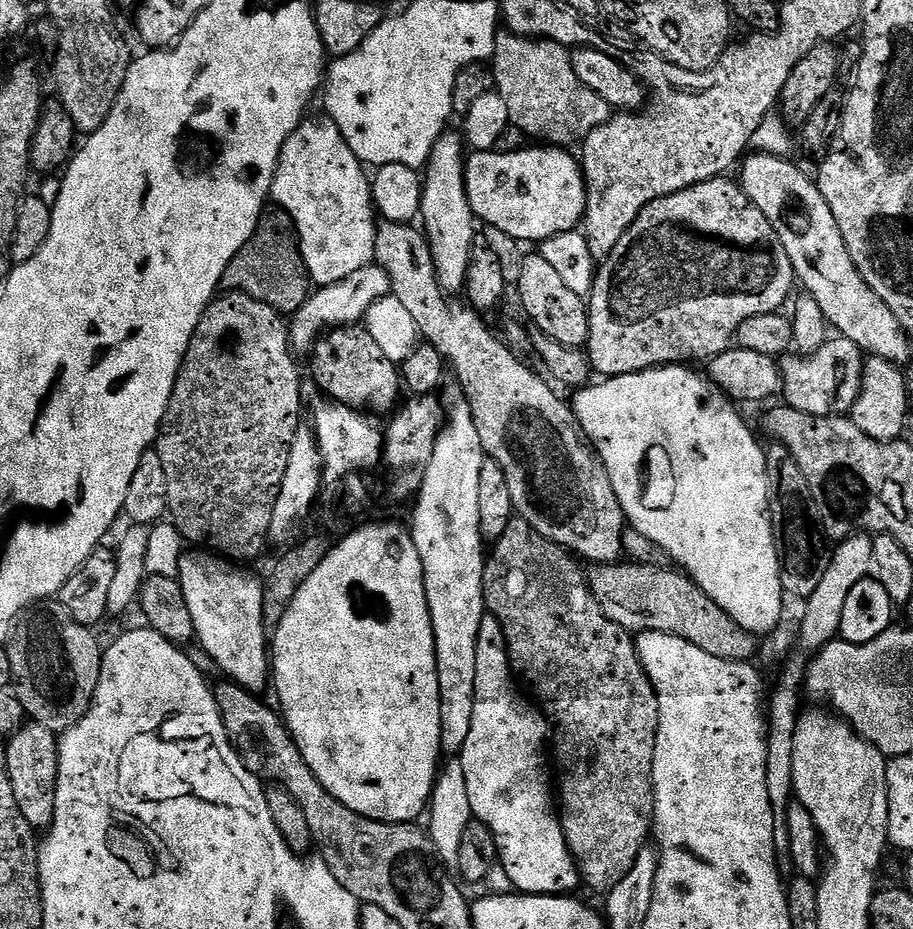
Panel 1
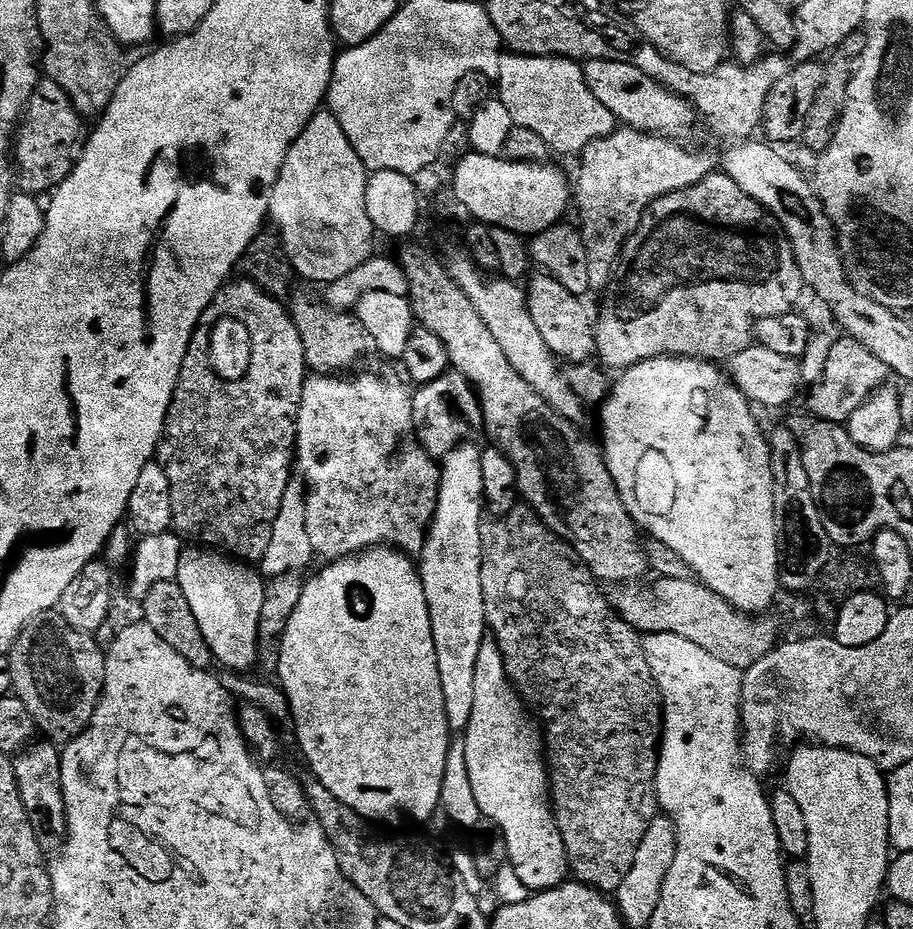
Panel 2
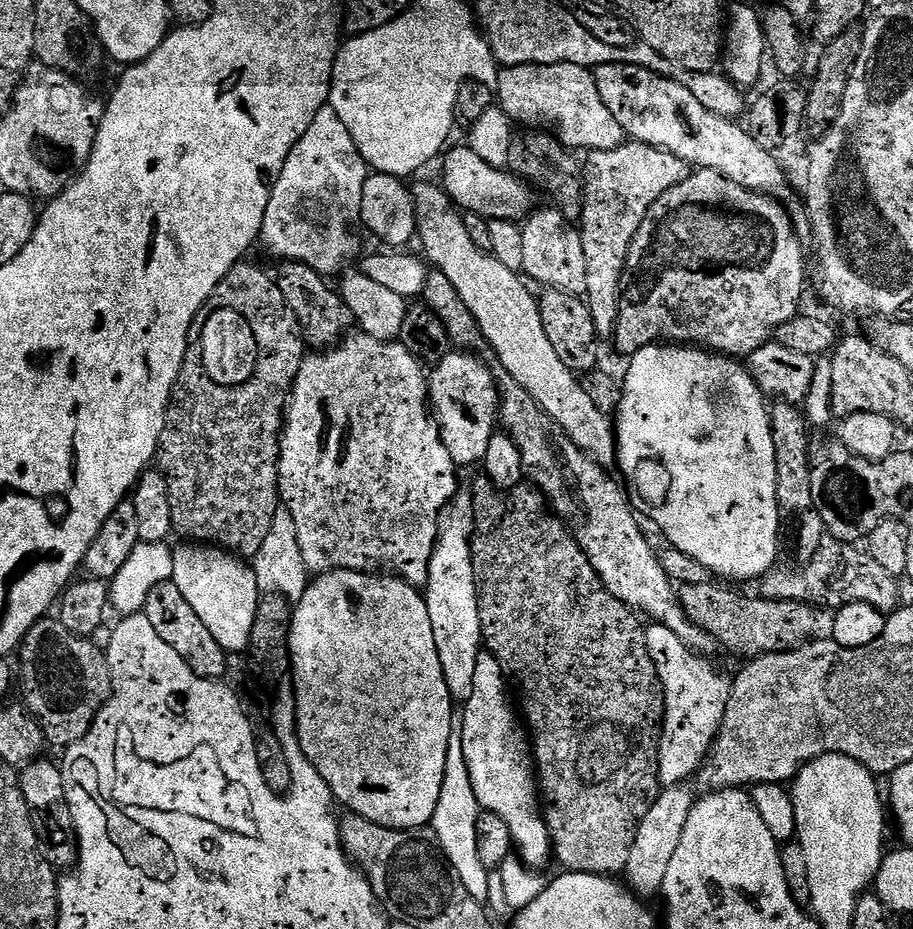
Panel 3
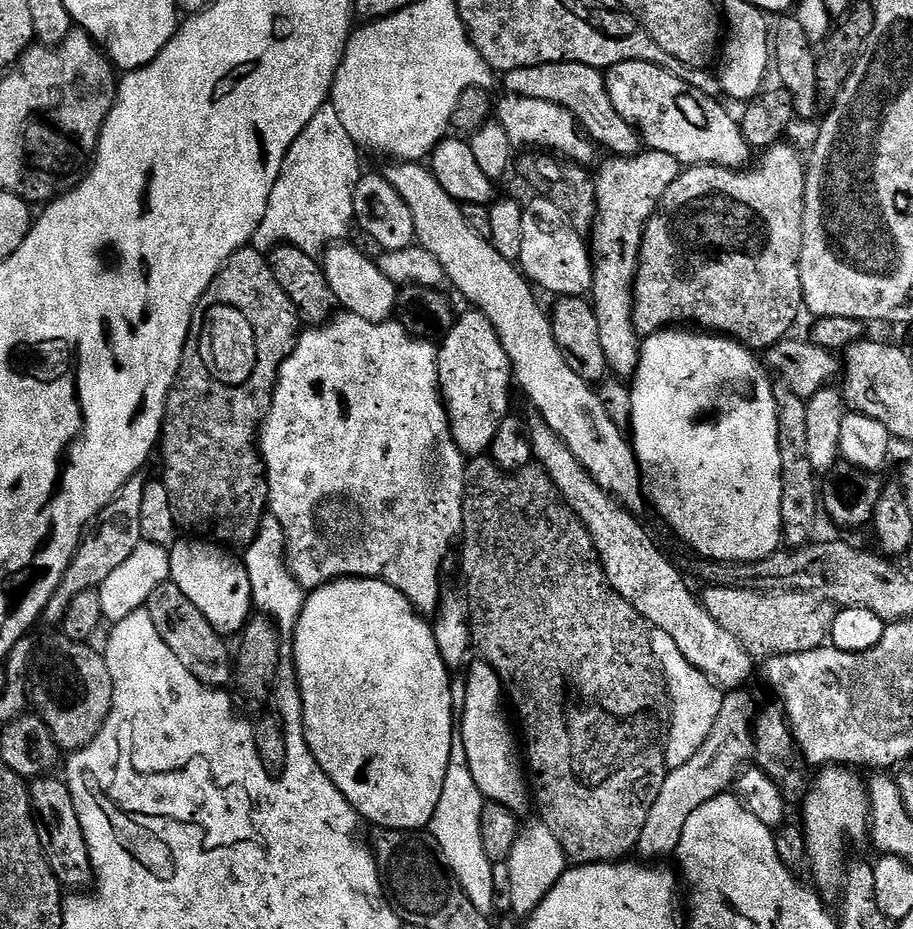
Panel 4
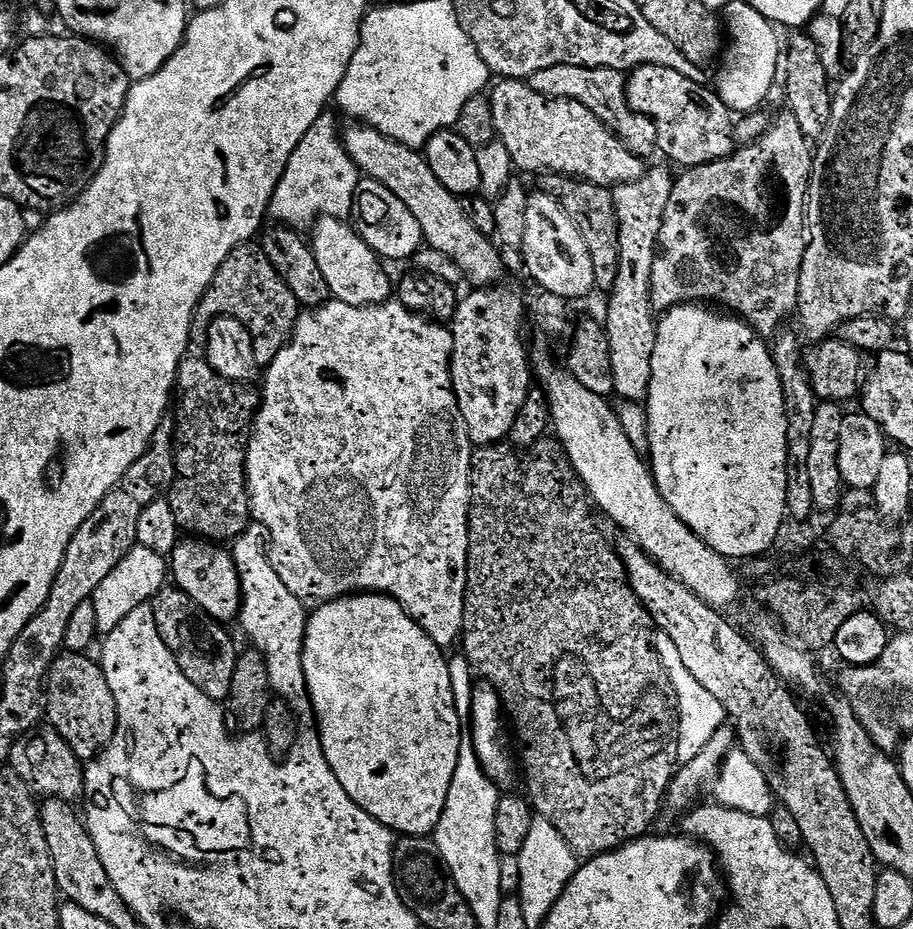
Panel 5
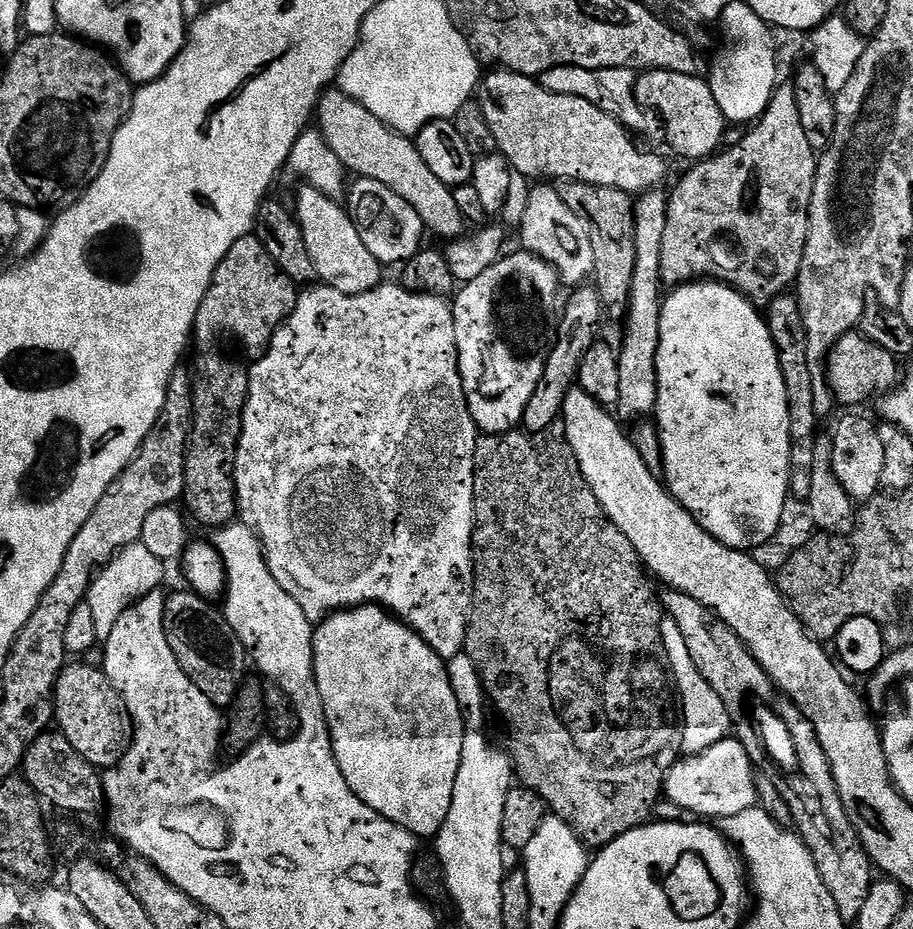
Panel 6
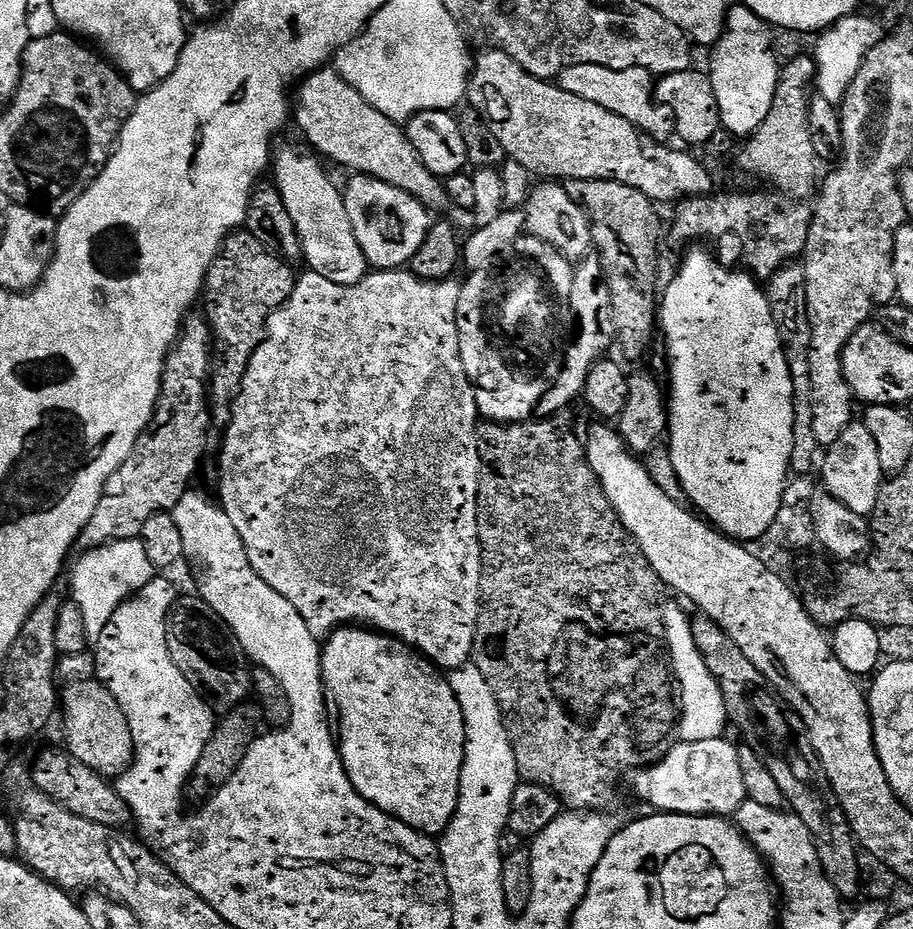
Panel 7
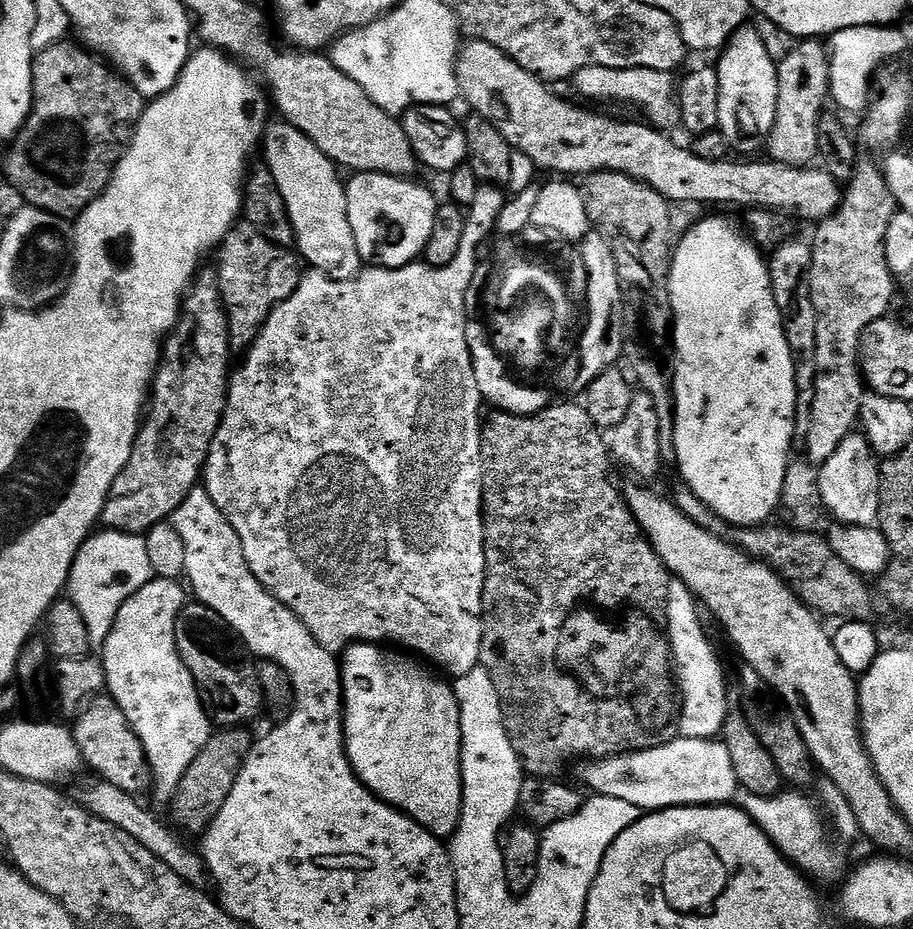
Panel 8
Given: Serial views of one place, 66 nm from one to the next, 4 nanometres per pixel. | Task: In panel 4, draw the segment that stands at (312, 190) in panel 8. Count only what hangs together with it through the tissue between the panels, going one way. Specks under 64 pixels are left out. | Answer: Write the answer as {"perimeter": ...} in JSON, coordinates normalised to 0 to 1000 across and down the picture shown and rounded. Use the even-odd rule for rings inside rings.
{"perimeter":[[[369,260],[354,272],[353,283],[357,304],[366,312],[368,326],[376,335],[386,336],[401,347],[419,349],[436,332],[436,310],[418,295],[413,281],[406,276],[398,276],[386,260]]]}

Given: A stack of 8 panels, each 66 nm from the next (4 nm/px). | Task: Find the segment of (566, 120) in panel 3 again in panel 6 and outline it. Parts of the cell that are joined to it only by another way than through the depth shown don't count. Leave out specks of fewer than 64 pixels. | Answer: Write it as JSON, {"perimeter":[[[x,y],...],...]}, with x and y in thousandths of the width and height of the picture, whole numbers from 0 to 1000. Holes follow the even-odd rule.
{"perimeter":[[[611,71],[607,75],[598,75],[589,85],[595,95],[607,101],[624,101],[629,105],[642,105],[642,110],[651,110],[655,118],[664,118],[664,123],[673,126],[681,137],[706,152],[728,150],[729,135],[723,128],[723,122],[704,116],[699,110],[697,104],[699,82],[691,73]]]}

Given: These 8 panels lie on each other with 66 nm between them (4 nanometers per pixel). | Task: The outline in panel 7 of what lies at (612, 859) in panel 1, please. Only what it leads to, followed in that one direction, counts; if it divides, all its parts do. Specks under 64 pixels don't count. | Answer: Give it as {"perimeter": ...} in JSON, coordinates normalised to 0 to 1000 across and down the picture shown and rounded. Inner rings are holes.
{"perimeter":[[[622,446],[601,448],[599,450],[583,450],[575,455],[565,456],[551,457],[536,454],[531,455],[528,461],[528,468],[526,469],[526,493],[527,496],[529,496],[528,520],[526,531],[524,532],[524,545],[521,548],[524,549],[526,602],[529,611],[526,617],[526,664],[521,671],[521,686],[519,687],[519,695],[517,696],[517,710],[524,717],[524,721],[528,721],[528,730],[532,730],[532,734],[537,734],[537,743],[541,743],[543,762],[545,763],[547,770],[552,773],[552,785],[556,787],[556,793],[561,800],[563,816],[565,817],[565,823],[570,830],[570,840],[576,844],[588,844],[595,848],[602,849],[608,857],[612,858],[614,864],[625,873],[663,873],[662,870],[668,869],[677,859],[674,840],[677,839],[682,831],[692,833],[700,828],[717,822],[721,818],[727,817],[729,813],[728,806],[731,806],[743,792],[743,753],[738,748],[738,728],[734,722],[734,710],[729,705],[729,694],[727,691],[727,652],[729,649],[729,643],[727,643],[727,640],[729,640],[727,628],[725,626],[725,622],[721,622],[716,609],[712,609],[712,605],[703,596],[701,589],[697,587],[697,580],[690,576],[686,571],[686,566],[681,566],[681,562],[675,557],[673,545],[668,545],[668,536],[664,536],[664,532],[659,527],[655,515],[648,509],[641,475],[637,473],[637,469],[631,466],[631,461],[627,457],[627,452],[622,449]]]}

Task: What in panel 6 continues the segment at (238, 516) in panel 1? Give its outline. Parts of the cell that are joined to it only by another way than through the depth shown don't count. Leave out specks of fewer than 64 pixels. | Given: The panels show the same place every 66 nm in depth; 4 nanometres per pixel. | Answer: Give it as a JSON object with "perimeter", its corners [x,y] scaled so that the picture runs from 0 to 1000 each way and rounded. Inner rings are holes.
{"perimeter":[[[273,252],[261,256],[261,260],[252,265],[239,291],[234,291],[226,321],[221,321],[219,326],[209,360],[212,375],[215,370],[212,405],[217,412],[212,418],[215,441],[210,446],[210,473],[199,543],[207,552],[210,550],[215,554],[217,563],[229,564],[229,569],[244,568],[261,555],[258,481],[263,479],[267,438],[272,432],[272,396],[249,388],[241,369],[249,362],[255,362],[272,375],[292,376],[298,361],[322,334],[325,318],[325,307],[313,299],[285,257],[279,252]]]}

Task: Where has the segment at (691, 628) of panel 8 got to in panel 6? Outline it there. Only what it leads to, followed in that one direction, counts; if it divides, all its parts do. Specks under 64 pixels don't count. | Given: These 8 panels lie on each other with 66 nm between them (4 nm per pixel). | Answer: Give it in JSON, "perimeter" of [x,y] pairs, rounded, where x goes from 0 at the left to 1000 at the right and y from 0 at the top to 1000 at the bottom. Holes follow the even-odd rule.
{"perimeter":[[[728,665],[723,671],[723,685],[727,688],[727,706],[734,720],[735,731],[738,733],[739,744],[743,746],[744,757],[747,759],[744,804],[749,804],[748,808],[754,812],[771,809],[779,801],[784,801],[798,791],[797,765],[791,751],[782,747],[782,738],[778,738],[778,734],[773,734],[773,730],[769,730],[769,726],[760,717],[756,708],[756,700],[751,700],[751,687],[747,687],[747,678],[743,678],[738,668]]]}

